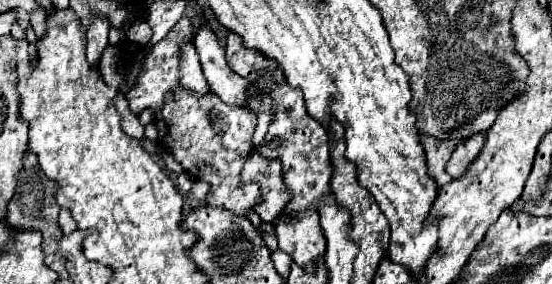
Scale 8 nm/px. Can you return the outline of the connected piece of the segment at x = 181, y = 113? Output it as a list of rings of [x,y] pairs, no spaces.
[[[182,18],[168,32],[168,36],[152,48],[144,60],[144,72],[140,74],[138,84],[126,94],[126,100],[134,114],[140,114],[144,108],[154,110],[158,146],[174,152],[184,172],[188,172],[192,178],[210,184],[210,194],[206,198],[208,206],[222,206],[236,216],[248,218],[248,214],[262,202],[260,184],[240,180],[242,166],[252,156],[252,132],[256,130],[256,116],[250,110],[224,106],[216,94],[208,94],[208,98],[192,98],[192,94],[186,94],[184,88],[180,88],[178,48],[180,42],[188,42],[192,38],[192,30],[194,28],[188,18]]]

